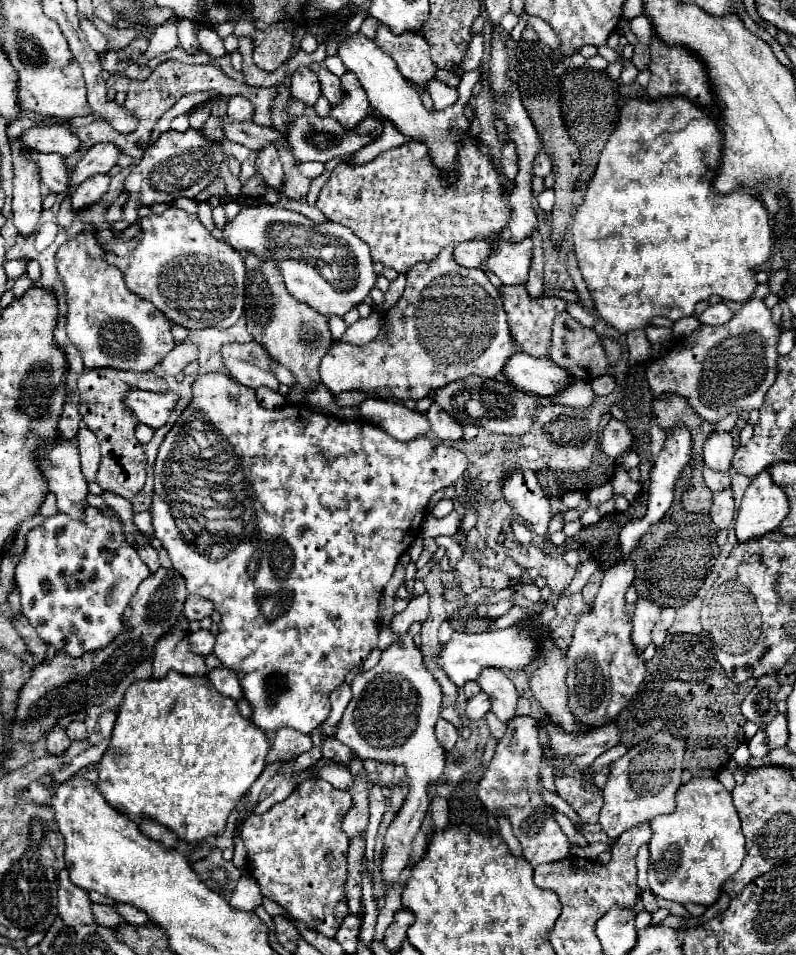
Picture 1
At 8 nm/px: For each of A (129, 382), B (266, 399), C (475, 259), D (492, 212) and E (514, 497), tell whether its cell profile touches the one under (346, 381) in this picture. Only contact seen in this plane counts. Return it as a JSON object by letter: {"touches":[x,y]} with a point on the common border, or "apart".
{"A":"apart","B":"apart","C":{"touches":[459,263]},"D":{"touches":[429,261]},"E":"apart"}

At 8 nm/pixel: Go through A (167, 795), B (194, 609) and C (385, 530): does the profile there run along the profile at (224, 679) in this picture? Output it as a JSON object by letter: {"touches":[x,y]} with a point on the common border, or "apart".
{"A":{"touches":[218,691]},"B":"apart","C":{"touches":[236,676]}}

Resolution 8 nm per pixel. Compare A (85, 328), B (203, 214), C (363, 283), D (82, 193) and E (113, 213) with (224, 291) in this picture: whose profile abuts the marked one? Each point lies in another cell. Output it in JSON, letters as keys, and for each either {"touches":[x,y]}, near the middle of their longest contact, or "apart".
{"A":{"touches":[125,282]},"B":{"touches":[207,229]},"C":{"touches":[232,247]},"D":{"touches":[90,205]},"E":{"touches":[105,216]}}

